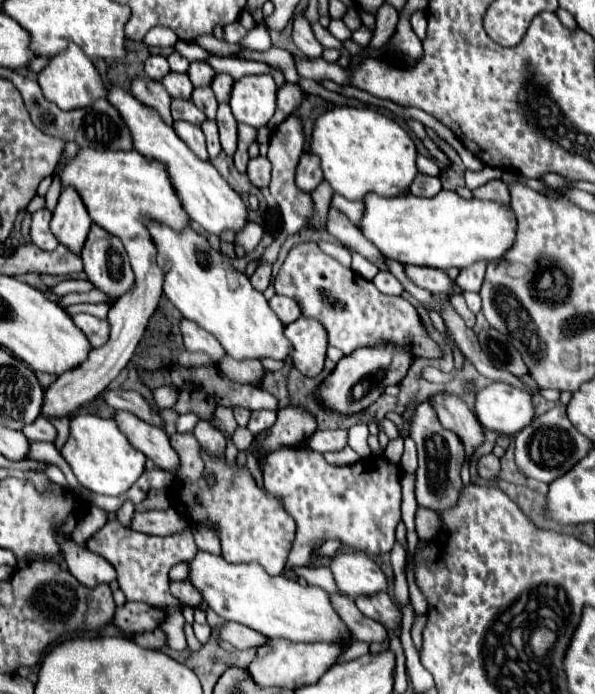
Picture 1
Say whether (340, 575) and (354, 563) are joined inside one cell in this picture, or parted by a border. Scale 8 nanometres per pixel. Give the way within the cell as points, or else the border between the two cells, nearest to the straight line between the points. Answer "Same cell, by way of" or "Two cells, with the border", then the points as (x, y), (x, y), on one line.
Same cell, by way of (341, 569)

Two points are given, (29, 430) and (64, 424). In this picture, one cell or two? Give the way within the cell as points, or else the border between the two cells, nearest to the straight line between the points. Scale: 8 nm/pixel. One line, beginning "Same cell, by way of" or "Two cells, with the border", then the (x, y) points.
Two cells, with the border (51, 421), (54, 424), (56, 431), (58, 432), (57, 439), (54, 441), (54, 443)

